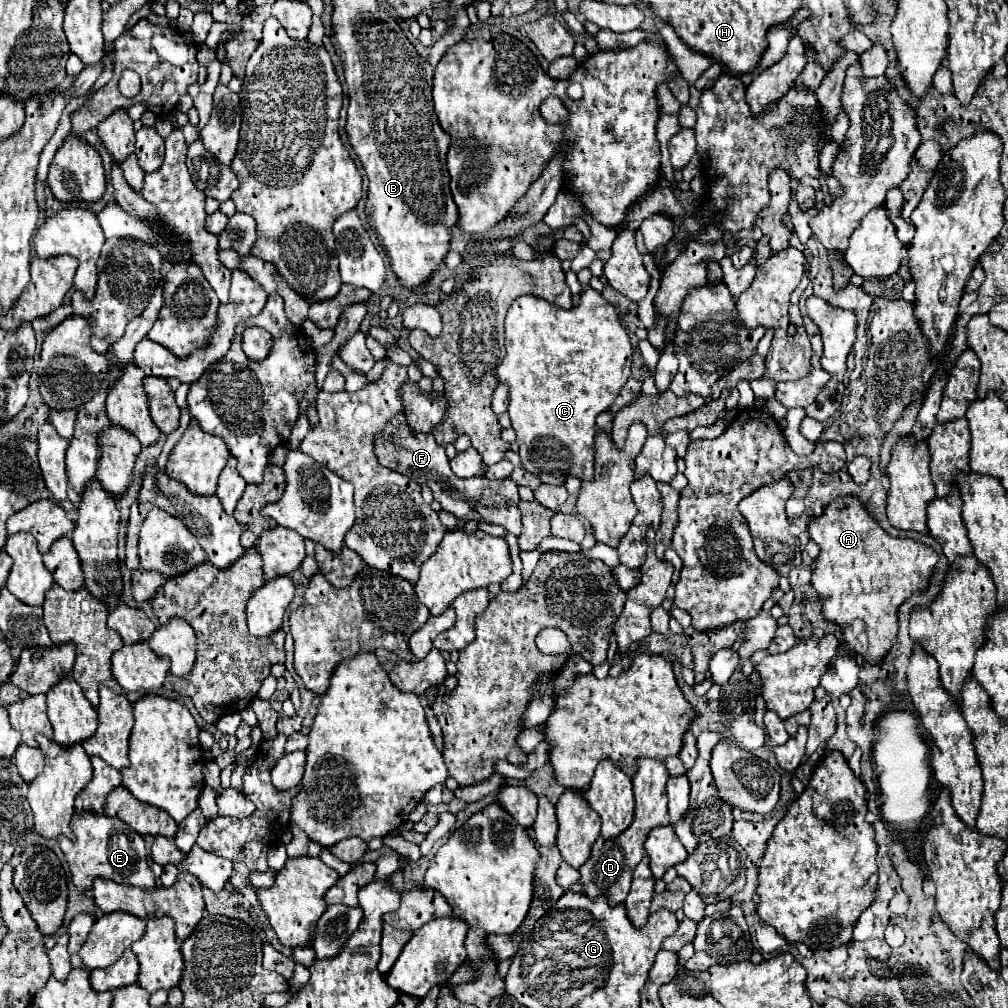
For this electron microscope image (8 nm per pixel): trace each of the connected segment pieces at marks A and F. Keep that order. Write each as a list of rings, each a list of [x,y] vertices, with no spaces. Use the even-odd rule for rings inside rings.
[[[850,495],[832,499],[822,515],[812,517],[808,533],[820,547],[812,571],[812,587],[818,593],[822,615],[842,627],[852,655],[862,655],[870,663],[882,661],[896,639],[898,607],[912,591],[926,587],[938,553],[916,539],[890,537],[866,513],[866,505]]]
[[[398,417],[398,421],[390,423],[390,427],[386,429],[386,439],[376,441],[376,451],[378,451],[378,459],[382,465],[388,465],[390,469],[404,473],[408,479],[412,479],[420,485],[428,485],[434,493],[434,499],[440,501],[444,511],[448,511],[464,521],[482,519],[488,523],[496,523],[496,525],[506,527],[506,530],[516,537],[520,535],[520,531],[522,531],[520,511],[518,511],[520,497],[518,497],[518,487],[514,485],[514,481],[510,477],[504,481],[490,481],[486,477],[474,477],[474,479],[454,477],[454,473],[448,465],[444,447],[438,445],[430,433],[414,433],[408,427],[404,417]]]

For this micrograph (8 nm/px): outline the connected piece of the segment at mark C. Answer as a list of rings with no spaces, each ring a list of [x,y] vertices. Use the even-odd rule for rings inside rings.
[[[590,287],[580,293],[578,305],[570,309],[558,309],[556,305],[530,295],[518,297],[508,309],[504,323],[506,357],[498,365],[496,377],[498,383],[510,387],[508,415],[516,431],[516,441],[520,443],[518,453],[522,467],[538,475],[542,483],[558,485],[564,483],[566,475],[588,481],[594,479],[596,417],[616,401],[630,377],[632,365],[632,345],[619,317],[616,307]]]

